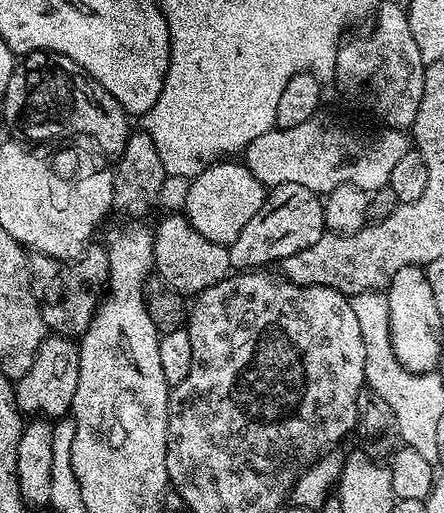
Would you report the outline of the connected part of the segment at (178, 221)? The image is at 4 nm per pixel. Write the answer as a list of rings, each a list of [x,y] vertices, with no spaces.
[[[180,212],[163,218],[153,229],[153,267],[156,276],[186,295],[202,293],[231,273],[228,248],[211,243],[211,239],[203,239]]]

